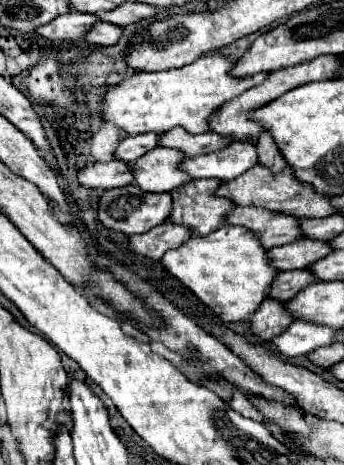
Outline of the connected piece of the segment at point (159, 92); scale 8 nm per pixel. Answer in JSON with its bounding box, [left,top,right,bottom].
[101,53,269,135]

